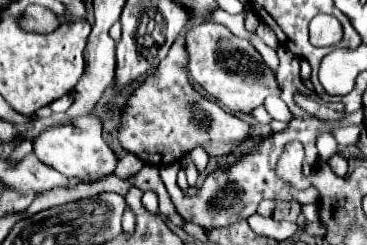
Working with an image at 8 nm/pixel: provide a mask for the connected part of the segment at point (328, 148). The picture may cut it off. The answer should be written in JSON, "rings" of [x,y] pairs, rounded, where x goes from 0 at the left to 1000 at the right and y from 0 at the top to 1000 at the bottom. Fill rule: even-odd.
{"rings":[[[886,539],[875,563],[864,563],[864,604],[869,604],[869,629],[886,661],[896,661],[907,637],[924,629],[924,588],[907,563],[907,547],[896,547],[896,539]]]}

